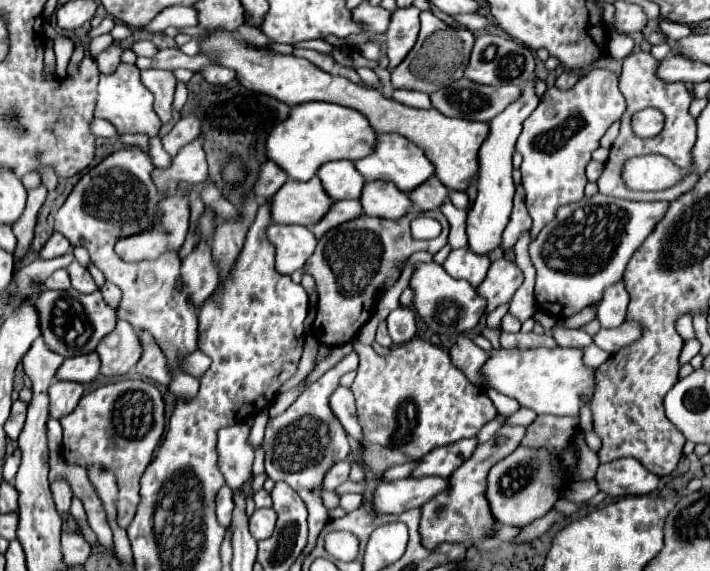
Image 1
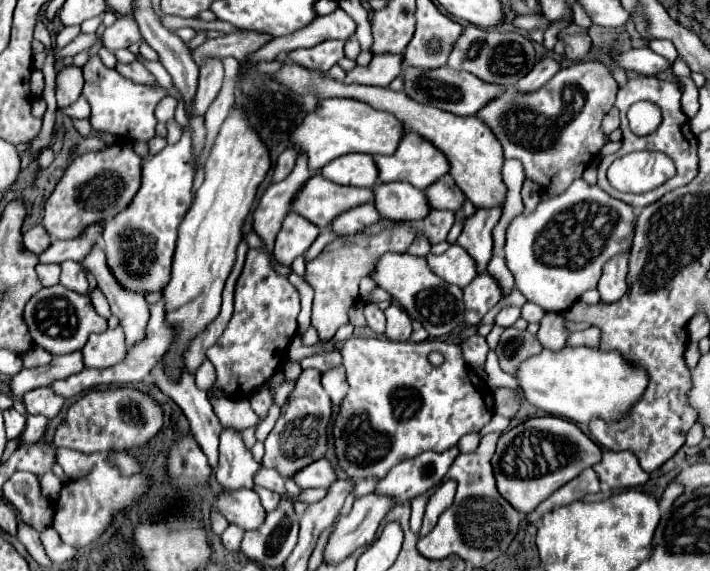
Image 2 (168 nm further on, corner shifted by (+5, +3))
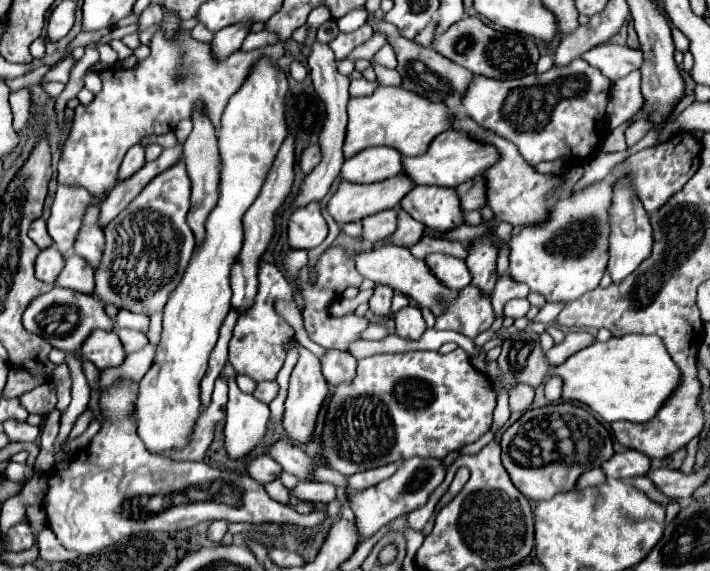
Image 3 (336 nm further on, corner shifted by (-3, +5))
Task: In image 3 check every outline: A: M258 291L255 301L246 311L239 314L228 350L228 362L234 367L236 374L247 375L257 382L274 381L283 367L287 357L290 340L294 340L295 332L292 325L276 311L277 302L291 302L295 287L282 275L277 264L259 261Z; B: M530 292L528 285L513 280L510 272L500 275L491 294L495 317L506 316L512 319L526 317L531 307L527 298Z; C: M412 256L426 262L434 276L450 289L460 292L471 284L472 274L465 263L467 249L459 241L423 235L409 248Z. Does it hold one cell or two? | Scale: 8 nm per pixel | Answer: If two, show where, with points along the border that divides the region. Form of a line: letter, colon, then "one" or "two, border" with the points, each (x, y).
A: one
B: two, border (526, 298), (512, 298), (503, 307), (503, 315)
C: two, border (423, 260), (433, 252), (452, 254), (464, 260)

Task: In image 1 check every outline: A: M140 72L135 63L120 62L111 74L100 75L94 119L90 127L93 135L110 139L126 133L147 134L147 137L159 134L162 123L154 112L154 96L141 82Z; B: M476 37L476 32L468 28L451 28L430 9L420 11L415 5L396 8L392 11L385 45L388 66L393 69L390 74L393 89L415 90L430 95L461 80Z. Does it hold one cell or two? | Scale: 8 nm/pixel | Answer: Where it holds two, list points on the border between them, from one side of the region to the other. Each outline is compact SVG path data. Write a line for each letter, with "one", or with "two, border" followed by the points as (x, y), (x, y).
A: two, border (94, 117), (106, 119), (118, 134)
B: two, border (420, 11), (419, 31), (415, 42), (394, 69)

